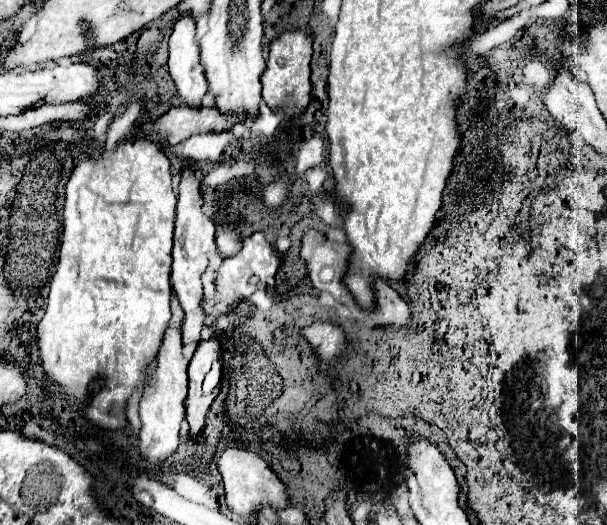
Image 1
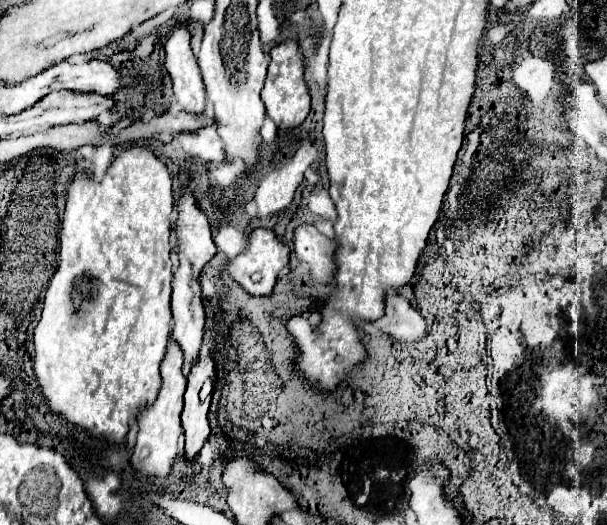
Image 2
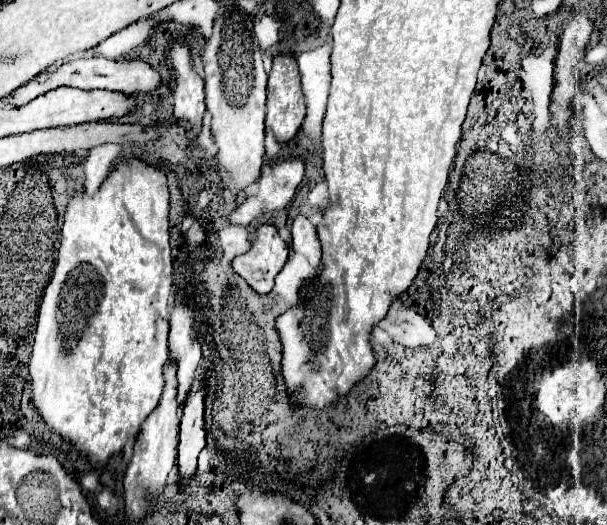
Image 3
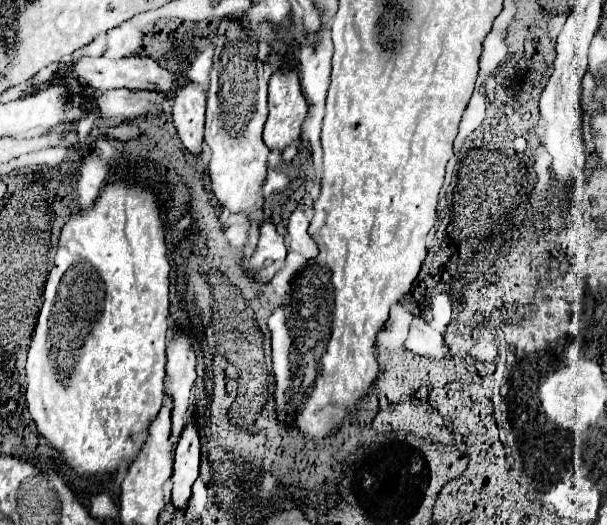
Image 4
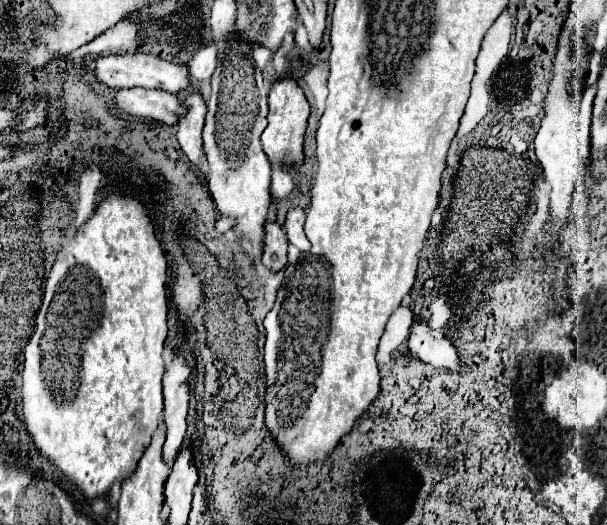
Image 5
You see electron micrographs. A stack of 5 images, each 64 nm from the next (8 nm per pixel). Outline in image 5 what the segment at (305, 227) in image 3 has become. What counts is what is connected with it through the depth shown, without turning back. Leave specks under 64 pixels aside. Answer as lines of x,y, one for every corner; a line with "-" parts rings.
294,206
286,214
284,230
286,230
290,244
294,244
298,250
308,252
308,238
304,234
304,220
306,220
306,210
300,206

